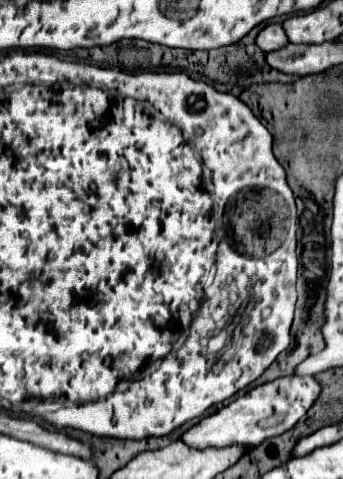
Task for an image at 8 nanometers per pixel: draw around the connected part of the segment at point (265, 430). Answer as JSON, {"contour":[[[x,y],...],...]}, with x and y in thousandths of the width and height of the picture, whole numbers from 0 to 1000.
{"contour":[[[825,785],[697,827],[673,843],[650,848],[638,860],[592,873],[528,914],[539,923],[557,923],[557,931],[673,931],[673,923],[697,923],[738,935],[790,910],[813,910],[848,898],[918,843],[930,818],[936,802],[918,793],[918,785]]]}

